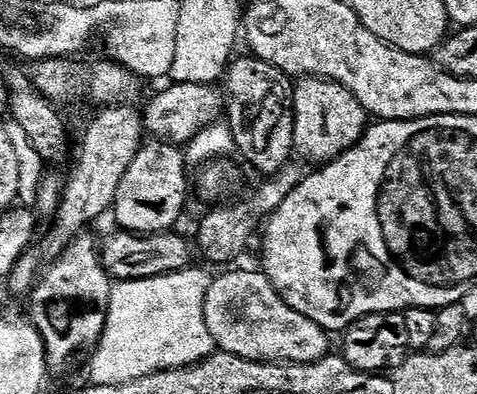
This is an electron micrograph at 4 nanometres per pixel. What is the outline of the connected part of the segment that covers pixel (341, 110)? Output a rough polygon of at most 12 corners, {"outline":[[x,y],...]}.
{"outline":[[307,77],[294,87],[294,147],[335,161],[368,128],[356,95]]}

